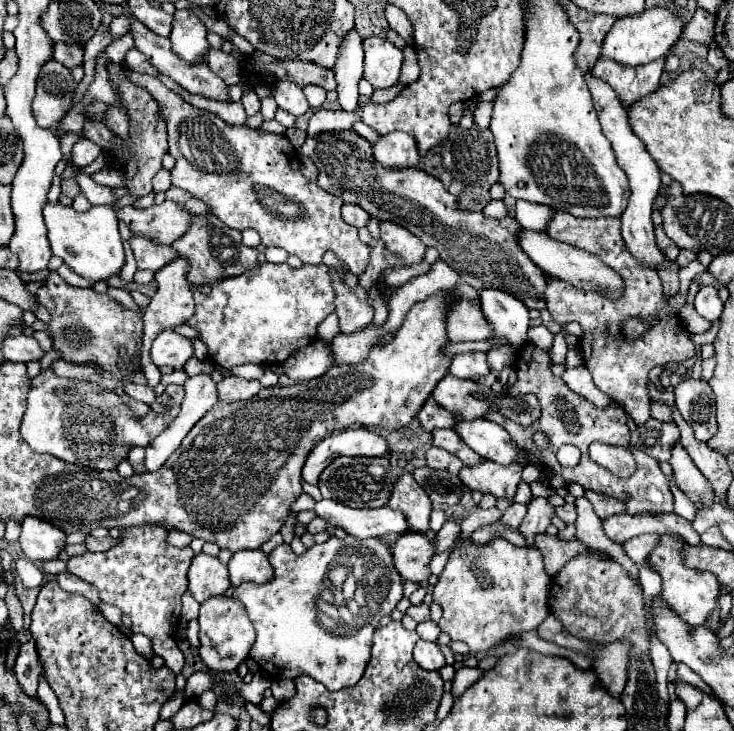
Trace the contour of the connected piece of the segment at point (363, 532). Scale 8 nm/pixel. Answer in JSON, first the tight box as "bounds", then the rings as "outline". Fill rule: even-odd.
{"bounds":[316,499,410,537],"outline":[[[322,499],[316,503],[316,515],[330,525],[344,527],[346,533],[362,537],[386,537],[390,533],[402,535],[410,531],[410,525],[402,511],[392,507],[378,509],[350,509],[338,501]]]}

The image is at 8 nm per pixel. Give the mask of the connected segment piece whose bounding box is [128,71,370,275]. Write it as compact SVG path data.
M128 73L132 81L138 81L154 95L166 117L170 155L176 159L172 185L204 201L228 227L238 231L252 227L260 233L262 245L278 245L300 257L302 263L318 265L326 251L334 251L346 261L350 273L362 275L366 271L370 249L358 239L358 229L342 221L340 209L344 201L304 179L298 153L284 135L230 125L214 113L192 107L156 77Z

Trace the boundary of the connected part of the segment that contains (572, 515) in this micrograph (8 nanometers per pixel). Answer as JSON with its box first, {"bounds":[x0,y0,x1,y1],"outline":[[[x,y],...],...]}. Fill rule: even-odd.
{"bounds":[556,505,576,525],"outline":[[[576,505],[558,507],[558,509],[556,509],[556,515],[558,515],[566,525],[572,525],[572,523],[576,523]]]}

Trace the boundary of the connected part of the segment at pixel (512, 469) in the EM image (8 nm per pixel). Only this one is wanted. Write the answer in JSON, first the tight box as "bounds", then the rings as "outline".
{"bounds":[460,461,520,499],"outline":[[[484,461],[476,467],[462,467],[460,477],[468,489],[478,489],[480,493],[494,493],[496,499],[514,499],[516,487],[520,483],[520,465],[498,465],[494,461]]]}

